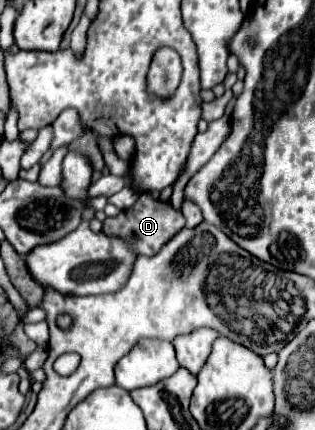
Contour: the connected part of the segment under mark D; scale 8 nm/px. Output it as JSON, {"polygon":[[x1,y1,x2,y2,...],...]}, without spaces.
{"polygon":[[143,193,131,209,125,209,117,217,103,221,103,231,107,235,119,235,123,239,129,239,137,255,155,255,183,227,185,227,185,219,181,211,175,211,169,203,157,203,149,199,147,193]]}

